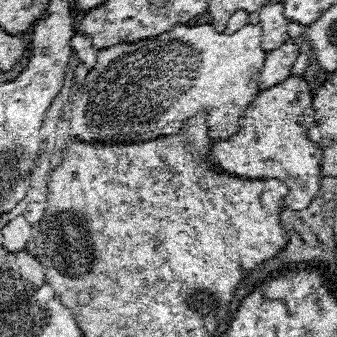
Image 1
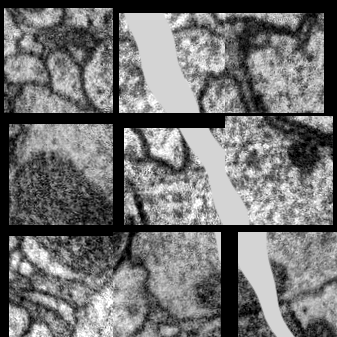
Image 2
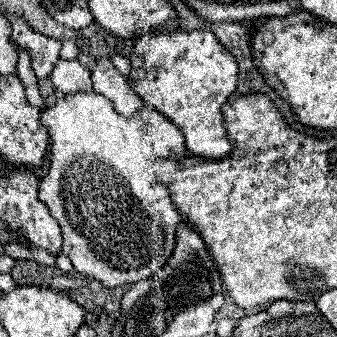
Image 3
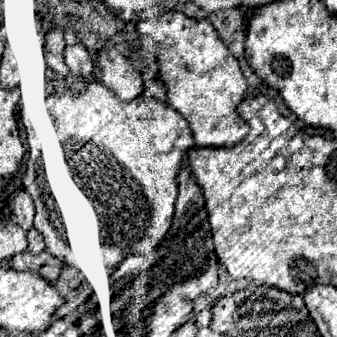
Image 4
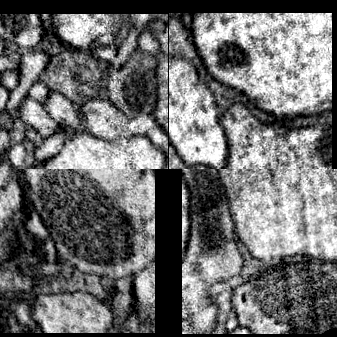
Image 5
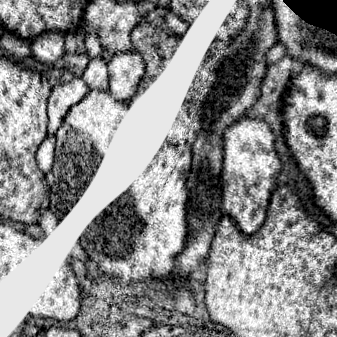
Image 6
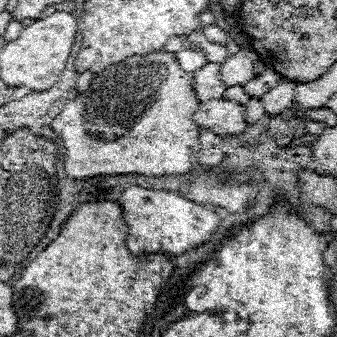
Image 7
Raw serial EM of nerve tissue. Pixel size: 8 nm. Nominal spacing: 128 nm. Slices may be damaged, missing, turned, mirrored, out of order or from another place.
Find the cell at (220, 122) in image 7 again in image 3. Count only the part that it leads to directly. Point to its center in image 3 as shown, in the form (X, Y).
(70, 76)

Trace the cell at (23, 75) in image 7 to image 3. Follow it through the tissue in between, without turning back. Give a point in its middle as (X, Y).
(37, 318)

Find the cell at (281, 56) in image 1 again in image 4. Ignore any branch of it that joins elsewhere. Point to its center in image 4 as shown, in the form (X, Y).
(118, 75)

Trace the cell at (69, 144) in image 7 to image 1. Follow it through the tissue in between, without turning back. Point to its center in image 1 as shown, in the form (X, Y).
(139, 91)

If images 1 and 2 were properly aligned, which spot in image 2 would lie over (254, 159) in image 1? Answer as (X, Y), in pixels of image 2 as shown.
(149, 101)

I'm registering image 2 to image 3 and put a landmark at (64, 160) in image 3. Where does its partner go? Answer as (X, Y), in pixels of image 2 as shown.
(20, 168)

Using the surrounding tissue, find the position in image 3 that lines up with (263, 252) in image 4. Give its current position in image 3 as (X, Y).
(275, 266)

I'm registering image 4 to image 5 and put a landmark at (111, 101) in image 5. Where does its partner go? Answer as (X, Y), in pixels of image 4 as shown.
(138, 76)

